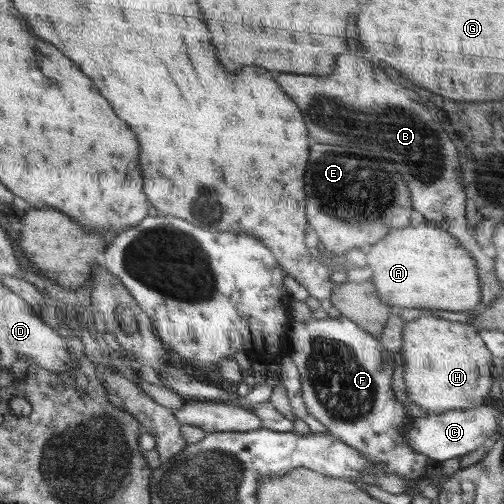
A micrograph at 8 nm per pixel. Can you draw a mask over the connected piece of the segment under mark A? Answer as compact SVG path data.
M425 222L418 228L396 228L390 230L380 242L372 244L366 254L366 262L373 272L369 280L376 287L378 296L384 304L394 309L428 309L446 310L450 312L470 312L481 302L481 286L470 254L458 246L454 235L440 230L440 227Z

